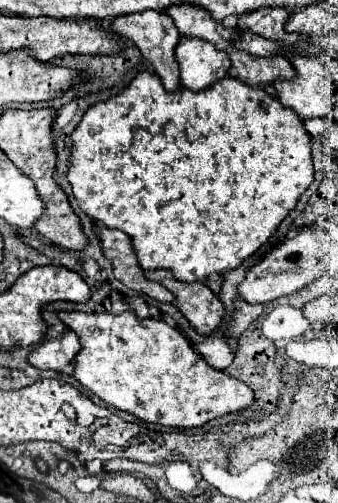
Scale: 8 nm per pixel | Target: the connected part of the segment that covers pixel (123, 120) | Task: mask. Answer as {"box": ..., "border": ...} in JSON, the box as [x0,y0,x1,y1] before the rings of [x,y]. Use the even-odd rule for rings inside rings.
{"box":[65,72,313,282],"border":[[[141,72],[131,80],[131,84],[123,92],[111,96],[105,102],[97,102],[89,106],[89,110],[83,114],[79,126],[71,134],[71,160],[65,176],[73,188],[73,196],[79,202],[81,210],[93,222],[99,222],[107,228],[123,230],[131,238],[131,246],[143,270],[165,268],[171,270],[173,276],[181,282],[203,282],[209,274],[223,274],[227,270],[233,270],[247,256],[255,254],[277,230],[277,226],[285,220],[285,216],[295,208],[299,196],[313,182],[311,136],[307,134],[301,118],[295,116],[291,108],[285,108],[277,98],[269,96],[265,90],[251,88],[231,76],[217,80],[215,84],[211,84],[201,92],[193,92],[183,86],[173,92],[167,92],[163,88],[163,82],[157,78],[157,74]]]}

